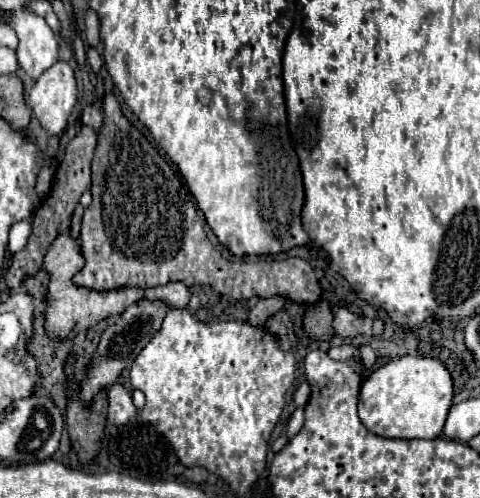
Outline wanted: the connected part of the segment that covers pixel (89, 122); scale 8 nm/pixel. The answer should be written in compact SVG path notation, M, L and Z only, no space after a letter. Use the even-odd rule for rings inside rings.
M87 106L87 108L83 110L83 124L89 126L89 128L93 128L95 132L99 132L99 128L101 128L101 124L103 124L101 110L95 108L95 106Z

